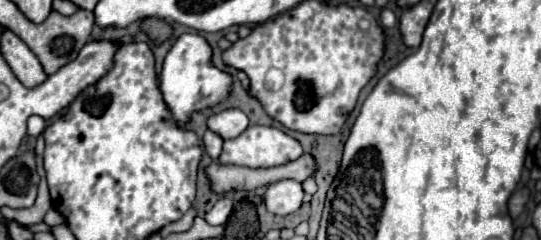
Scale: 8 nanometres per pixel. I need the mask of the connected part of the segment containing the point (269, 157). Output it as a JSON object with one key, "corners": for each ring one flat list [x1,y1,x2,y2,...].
{"corners":[[249,126,237,138,225,140,219,162,249,168,271,168,297,160,301,154,301,144,283,130,271,126]]}

